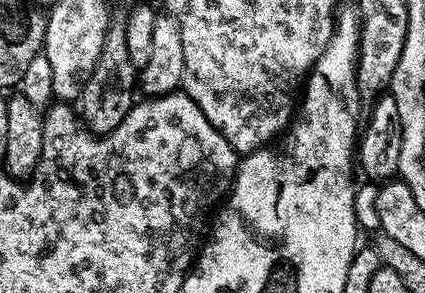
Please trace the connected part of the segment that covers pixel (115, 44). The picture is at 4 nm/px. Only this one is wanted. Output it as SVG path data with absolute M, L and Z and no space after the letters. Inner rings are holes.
M113 19L104 33L102 54L98 54L98 62L78 97L78 116L83 127L98 136L105 136L107 132L115 130L130 114L134 103L132 91L135 93L137 88L138 65L130 58L130 50L126 46L124 20Z

